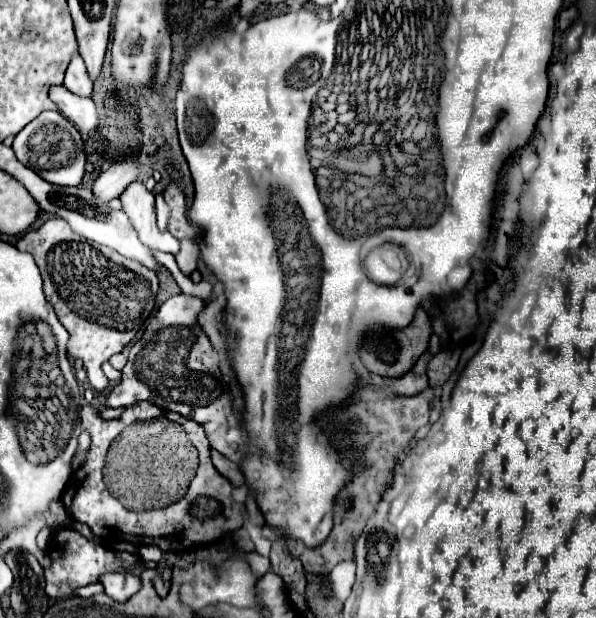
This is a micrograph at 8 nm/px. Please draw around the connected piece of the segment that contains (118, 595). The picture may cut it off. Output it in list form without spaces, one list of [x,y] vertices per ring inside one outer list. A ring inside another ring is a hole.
[[[106,572],[100,576],[100,584],[104,586],[104,592],[112,596],[118,602],[126,602],[130,596],[134,596],[140,590],[140,576],[134,576],[134,572]]]

